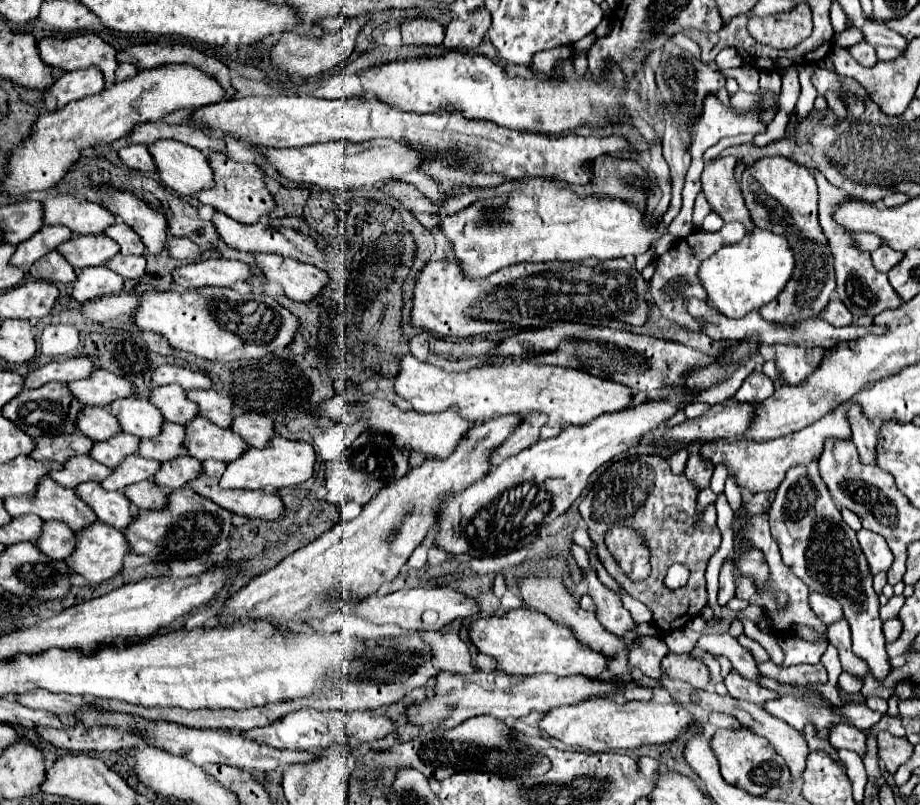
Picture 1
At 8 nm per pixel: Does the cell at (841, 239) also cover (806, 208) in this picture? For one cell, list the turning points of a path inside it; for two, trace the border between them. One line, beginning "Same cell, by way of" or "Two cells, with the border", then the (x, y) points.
Two cells, with the border (813, 172), (818, 186), (819, 224), (828, 238), (829, 246), (834, 256), (836, 272), (835, 296)

